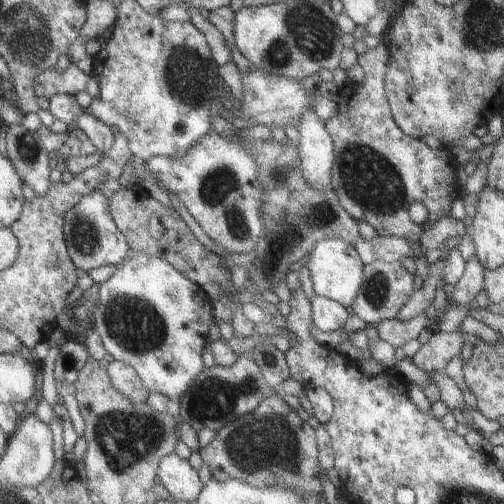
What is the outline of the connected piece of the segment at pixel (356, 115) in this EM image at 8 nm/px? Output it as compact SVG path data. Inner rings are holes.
M385 41L378 46L367 49L357 56L357 63L365 72L364 80L356 83L349 80L340 88L338 107L332 118L325 120L325 127L334 144L334 166L332 166L332 187L338 195L340 206L357 222L371 224L380 237L400 236L412 244L419 244L420 234L430 228L439 218L450 215L452 202L461 198L462 187L456 178L458 163L452 152L446 147L432 148L423 139L404 134L396 124L386 96L386 70L390 65L390 54ZM422 202L428 208L428 220L424 224L414 224L408 218L408 204Z

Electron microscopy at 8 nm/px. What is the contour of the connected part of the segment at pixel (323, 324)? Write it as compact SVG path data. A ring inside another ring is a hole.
M313 296L311 300L311 319L322 332L340 330L350 317L348 307L324 296Z

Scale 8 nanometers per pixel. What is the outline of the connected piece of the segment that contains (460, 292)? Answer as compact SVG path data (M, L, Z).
M472 256L466 262L462 278L454 285L451 299L456 304L467 306L482 291L484 286L484 276L487 270L478 262L478 258Z

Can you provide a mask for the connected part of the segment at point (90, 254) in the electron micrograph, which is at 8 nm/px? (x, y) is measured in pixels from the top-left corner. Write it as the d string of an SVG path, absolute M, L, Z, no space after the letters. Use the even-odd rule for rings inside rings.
M103 185L90 194L84 194L70 210L65 214L64 219L64 238L68 249L68 254L76 268L89 273L93 268L107 264L120 264L124 258L128 257L127 252L130 249L128 240L120 229L116 226L108 202L100 191Z

